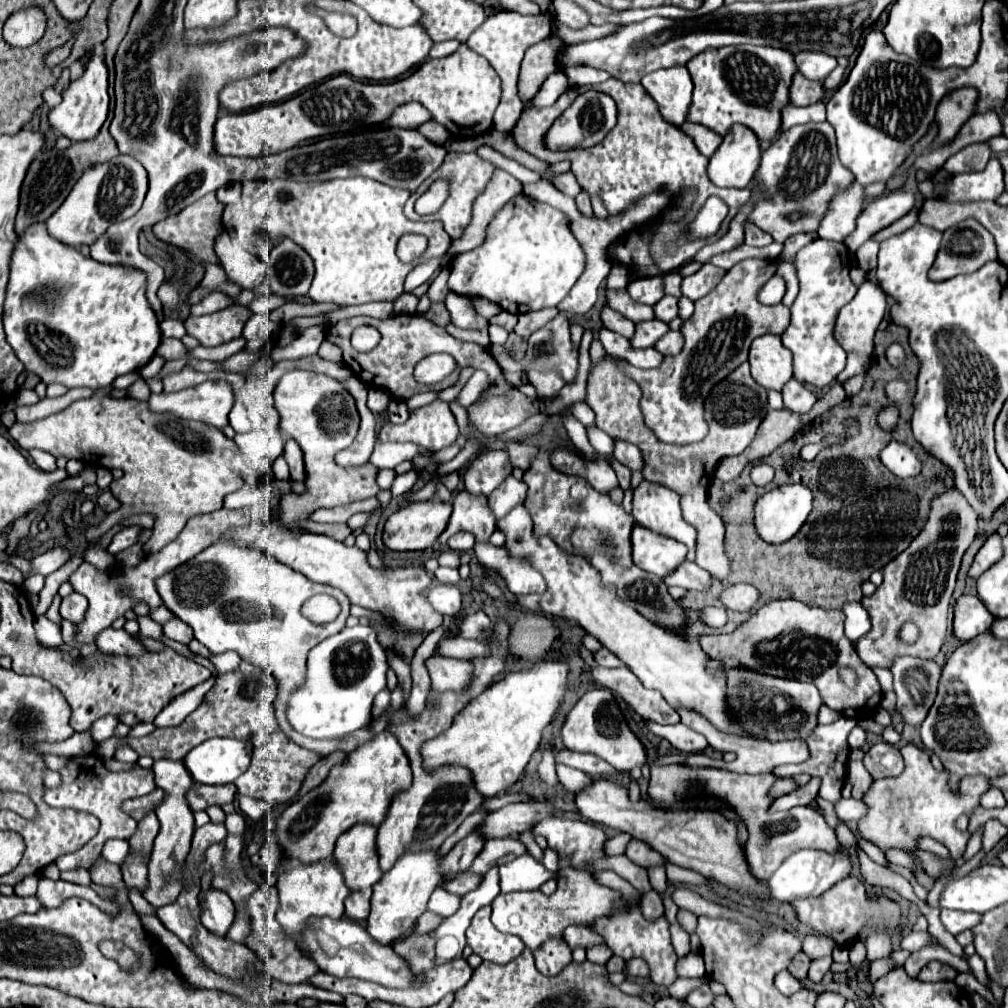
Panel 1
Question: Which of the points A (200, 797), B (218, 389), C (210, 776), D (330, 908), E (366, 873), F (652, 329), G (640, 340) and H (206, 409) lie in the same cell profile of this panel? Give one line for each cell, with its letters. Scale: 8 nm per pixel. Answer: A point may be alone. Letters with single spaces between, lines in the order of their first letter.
A
B H
C
D
E
F G

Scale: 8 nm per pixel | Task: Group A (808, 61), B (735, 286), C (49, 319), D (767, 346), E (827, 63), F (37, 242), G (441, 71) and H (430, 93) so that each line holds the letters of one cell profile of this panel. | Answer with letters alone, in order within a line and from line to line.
A E
B
C F
D
G H

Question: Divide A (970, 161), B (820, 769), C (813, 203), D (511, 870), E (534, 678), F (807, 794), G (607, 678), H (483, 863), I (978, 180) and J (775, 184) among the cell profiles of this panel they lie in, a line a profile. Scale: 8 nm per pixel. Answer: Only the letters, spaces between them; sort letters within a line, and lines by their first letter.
A
B
C J
D
E
F
G
H
I

